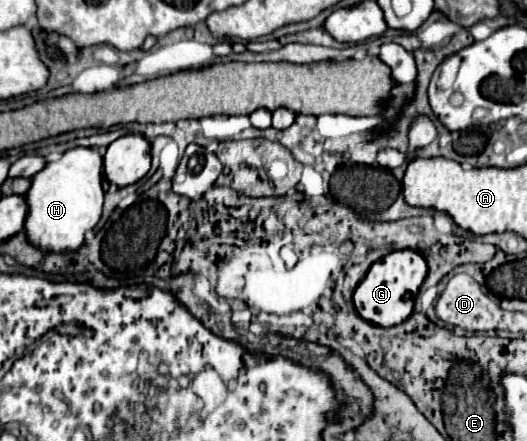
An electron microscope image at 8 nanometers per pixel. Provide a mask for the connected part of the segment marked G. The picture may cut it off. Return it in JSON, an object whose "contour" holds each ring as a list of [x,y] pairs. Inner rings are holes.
{"contour":[[[413,249],[391,251],[389,255],[385,255],[377,263],[373,263],[371,269],[367,271],[365,279],[359,283],[359,287],[353,295],[357,313],[365,321],[379,325],[379,327],[393,327],[393,325],[403,323],[413,313],[413,299],[415,299],[421,283],[425,281],[427,269],[429,267],[427,267],[427,261],[423,259],[423,255]]]}

